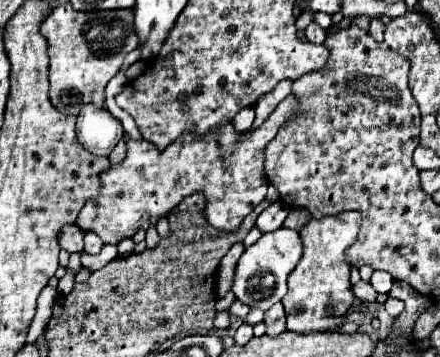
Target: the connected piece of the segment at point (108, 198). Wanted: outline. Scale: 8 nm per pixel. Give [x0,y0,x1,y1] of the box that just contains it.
[75,94,299,244]

